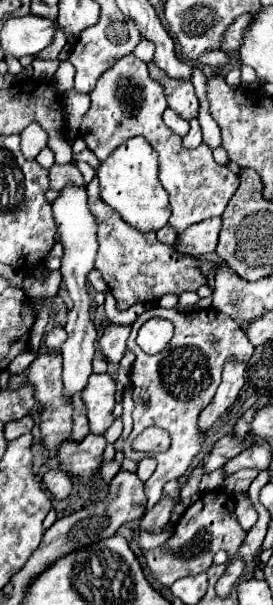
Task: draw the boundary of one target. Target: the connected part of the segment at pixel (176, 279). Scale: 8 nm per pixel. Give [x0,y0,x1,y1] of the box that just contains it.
[86,179,208,311]

